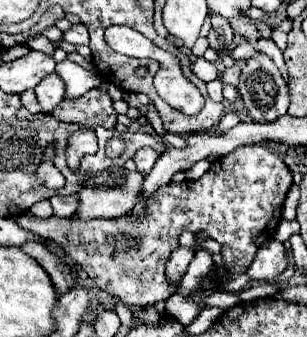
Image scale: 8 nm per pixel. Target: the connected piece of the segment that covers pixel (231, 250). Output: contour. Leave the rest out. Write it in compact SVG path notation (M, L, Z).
M241 146L235 152L231 152L225 158L219 158L211 164L209 172L205 172L199 180L185 180L185 182L169 182L161 188L157 188L149 200L145 202L145 212L141 216L117 216L117 218L95 218L95 220L73 220L73 218L43 218L31 216L29 212L17 216L17 224L21 228L37 232L41 238L53 240L59 244L65 254L79 264L87 276L93 280L93 284L105 292L109 292L113 298L119 298L131 308L143 308L151 306L155 302L167 300L173 296L179 288L179 284L171 284L165 274L165 262L169 260L171 252L179 248L179 236L181 232L205 232L209 238L217 240L221 244L221 260L225 270L231 276L243 274L253 258L255 252L269 240L275 238L275 230L281 220L281 206L285 200L287 190L291 188L291 172L287 170L287 164L279 154L273 154L265 146Z

